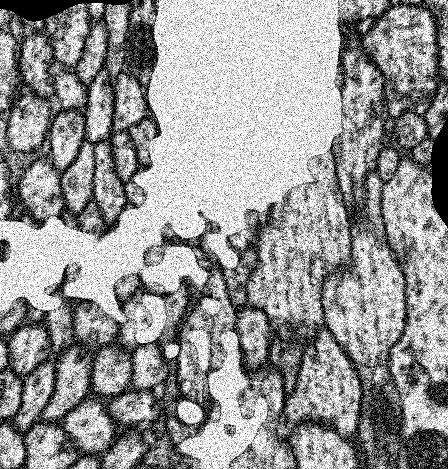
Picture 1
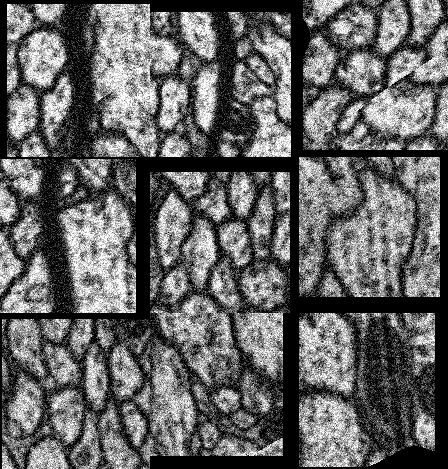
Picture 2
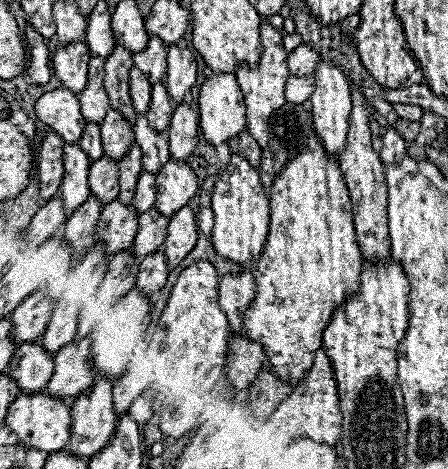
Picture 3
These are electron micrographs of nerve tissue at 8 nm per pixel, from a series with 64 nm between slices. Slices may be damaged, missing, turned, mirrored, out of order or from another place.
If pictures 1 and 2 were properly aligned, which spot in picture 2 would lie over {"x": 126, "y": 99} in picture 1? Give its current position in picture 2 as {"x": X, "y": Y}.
{"x": 124, "y": 375}

